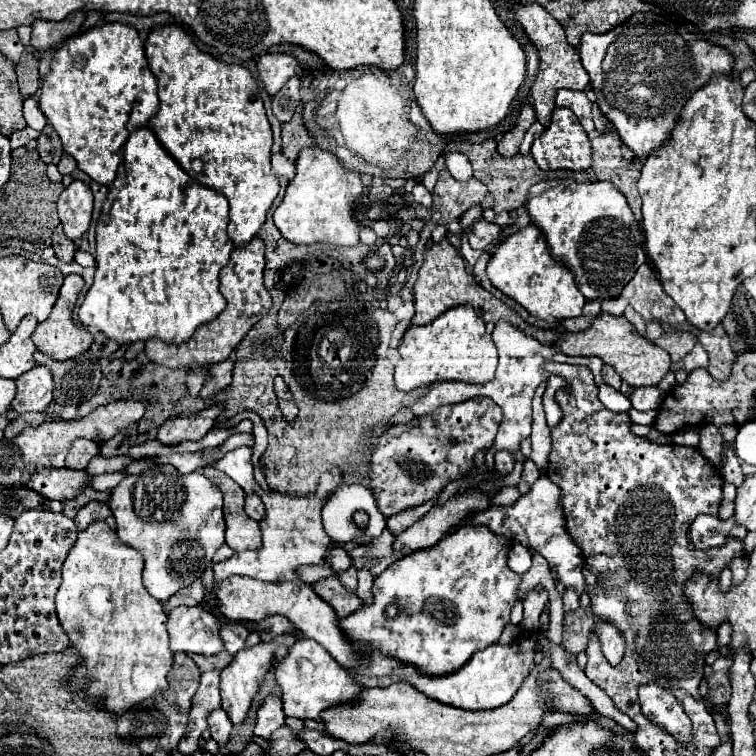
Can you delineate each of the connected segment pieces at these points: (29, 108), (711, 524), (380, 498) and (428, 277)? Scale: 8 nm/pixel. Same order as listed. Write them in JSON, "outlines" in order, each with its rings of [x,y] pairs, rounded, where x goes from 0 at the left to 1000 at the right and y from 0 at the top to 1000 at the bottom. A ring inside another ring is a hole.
{"outlines":[[[[37,127],[32,132],[32,156],[34,156],[37,167],[45,172],[56,172],[61,167],[61,153],[53,148],[48,127]]],[[[929,680],[918,688],[918,725],[942,725],[942,722],[955,722],[963,709],[974,709],[984,714],[987,698],[979,693],[971,693],[971,685],[952,688],[947,683]]],[[[624,526],[611,534],[582,540],[569,550],[550,553],[540,563],[526,561],[516,566],[492,601],[489,622],[503,677],[516,685],[519,680],[577,659],[593,638],[606,635],[624,619],[624,601],[651,590],[661,558],[664,545],[651,529]]],[[[590,315],[585,320],[571,323],[561,336],[561,349],[558,349],[553,370],[548,376],[548,405],[550,405],[548,429],[556,429],[556,431],[569,429],[571,423],[577,423],[579,418],[585,418],[587,413],[593,413],[595,407],[603,407],[603,405],[624,405],[640,426],[659,426],[659,423],[675,426],[675,405],[669,405],[653,389],[640,384],[627,370],[627,365],[622,365],[616,360],[614,341],[606,336],[606,331]]]]}

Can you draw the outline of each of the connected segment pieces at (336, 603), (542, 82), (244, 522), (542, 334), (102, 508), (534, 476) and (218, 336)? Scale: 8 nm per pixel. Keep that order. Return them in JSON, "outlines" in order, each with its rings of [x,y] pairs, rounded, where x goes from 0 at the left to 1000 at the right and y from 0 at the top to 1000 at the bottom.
{"outlines":[[[[447,762],[423,767],[421,772],[413,772],[413,778],[426,788],[426,794],[431,794],[447,810],[450,817],[458,817],[460,812],[466,812],[468,807],[474,807],[479,802],[479,794],[468,783],[460,783],[450,772]]],[[[696,5],[685,13],[683,19],[688,34],[696,40],[696,45],[701,48],[701,53],[706,56],[706,61],[712,63],[712,71],[714,71],[714,93],[712,93],[712,101],[701,116],[701,127],[706,132],[706,146],[709,146],[709,156],[717,167],[725,167],[728,164],[728,153],[730,153],[730,146],[735,143],[733,138],[733,127],[741,116],[757,116],[757,119],[772,119],[778,114],[778,98],[775,93],[770,90],[767,85],[767,74],[765,74],[765,66],[757,63],[751,56],[749,56],[749,45],[746,45],[746,37],[741,34],[741,29],[728,19],[722,16],[714,5]]],[[[270,619],[267,627],[278,632],[296,653],[296,688],[299,688],[299,720],[310,730],[333,728],[344,722],[341,690],[331,688],[323,677],[323,648],[286,619]]],[[[794,415],[791,423],[786,423],[786,429],[778,437],[770,437],[770,439],[738,442],[738,439],[730,439],[730,437],[712,437],[712,434],[698,431],[693,426],[688,426],[685,434],[696,442],[704,442],[712,452],[725,452],[730,458],[738,458],[746,468],[796,474],[799,481],[807,481],[820,495],[820,500],[828,503],[839,513],[844,513],[844,511],[868,511],[881,497],[881,492],[886,489],[886,481],[889,481],[884,466],[870,460],[865,452],[844,444],[839,431],[825,418],[815,421],[815,418]]],[[[122,661],[122,664],[116,664],[116,667],[101,680],[98,690],[101,690],[103,701],[111,701],[111,698],[114,698],[116,693],[122,693],[124,688],[140,688],[143,683],[148,683],[146,669],[143,669],[140,664],[127,664],[127,661]]],[[[698,606],[698,608],[693,608],[693,622],[690,622],[690,632],[688,632],[688,638],[685,638],[685,648],[688,648],[688,653],[698,653],[698,648],[701,648],[701,643],[712,635],[712,630],[714,630],[714,624],[712,624],[712,619],[709,619],[709,614]]],[[[339,312],[323,328],[310,328],[304,336],[304,347],[291,357],[291,386],[296,386],[302,405],[299,410],[280,426],[265,431],[257,444],[238,455],[222,458],[212,450],[193,452],[193,471],[201,481],[233,487],[257,487],[257,484],[280,484],[286,479],[296,479],[310,458],[331,439],[331,434],[357,410],[360,394],[349,381],[349,320]]]]}

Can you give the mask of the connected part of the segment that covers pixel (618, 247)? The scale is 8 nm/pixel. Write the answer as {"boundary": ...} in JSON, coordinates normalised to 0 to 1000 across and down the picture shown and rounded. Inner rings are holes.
{"boundary":[[[759,235],[720,238],[701,249],[696,278],[704,296],[720,310],[730,341],[759,362],[765,384],[778,397],[815,394],[854,347],[849,307],[839,296],[825,257],[807,241],[765,241]]]}

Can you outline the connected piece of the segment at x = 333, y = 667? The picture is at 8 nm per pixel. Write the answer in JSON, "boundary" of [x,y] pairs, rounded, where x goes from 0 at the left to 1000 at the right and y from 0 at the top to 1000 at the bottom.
{"boundary":[[[397,844],[399,849],[392,849],[376,873],[360,873],[365,902],[373,910],[373,931],[376,944],[386,950],[410,950],[418,955],[426,955],[423,944],[434,937],[442,937],[447,931],[466,931],[484,910],[468,899],[468,894],[452,884],[421,849]]]}

